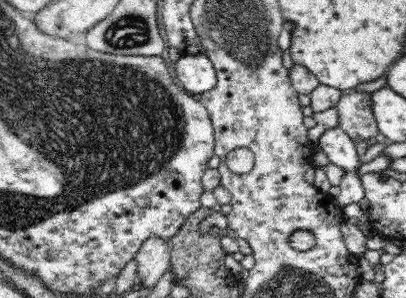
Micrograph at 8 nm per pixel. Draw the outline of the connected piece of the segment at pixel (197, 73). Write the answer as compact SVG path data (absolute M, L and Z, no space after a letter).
M205 54L182 56L175 62L175 74L181 86L194 96L215 88L217 71Z

